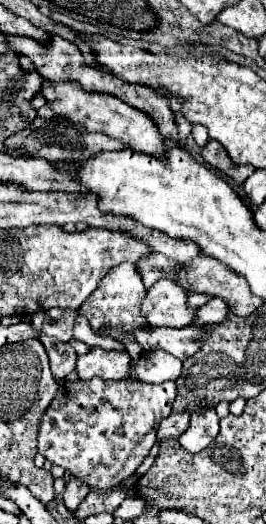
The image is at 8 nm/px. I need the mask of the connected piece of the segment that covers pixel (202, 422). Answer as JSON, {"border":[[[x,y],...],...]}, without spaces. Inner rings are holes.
{"border":[[[214,409],[198,411],[198,415],[190,417],[190,427],[178,437],[182,449],[190,453],[198,453],[208,447],[208,443],[218,435],[218,415]]]}

